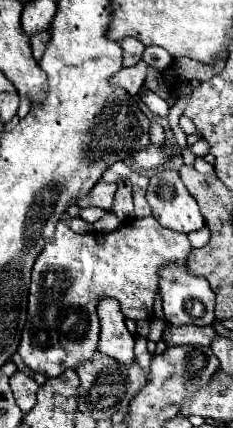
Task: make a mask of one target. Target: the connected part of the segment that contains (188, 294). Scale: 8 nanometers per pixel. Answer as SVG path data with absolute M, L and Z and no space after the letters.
M166 266L160 270L160 294L164 306L164 318L172 326L210 326L214 316L214 292L204 278L198 278L186 270L186 266Z

